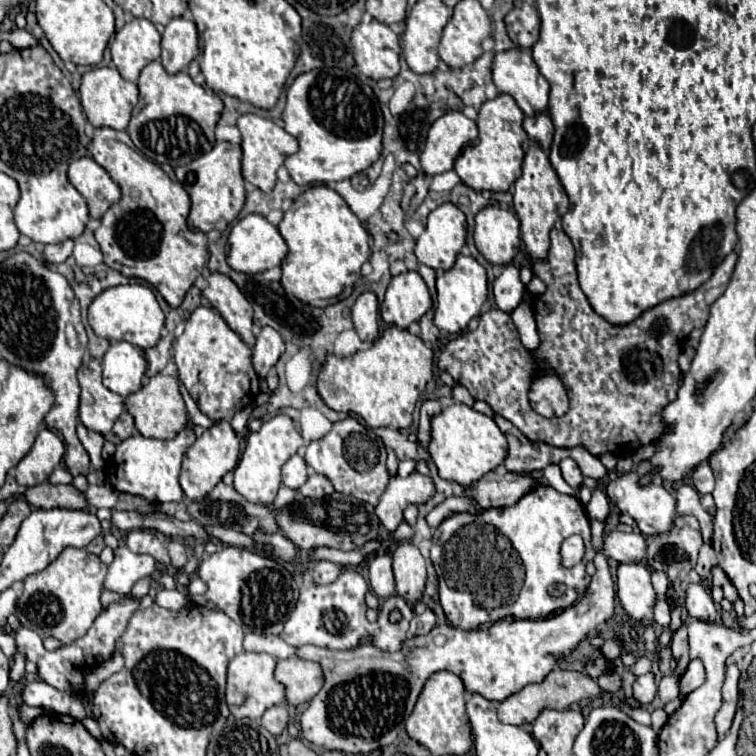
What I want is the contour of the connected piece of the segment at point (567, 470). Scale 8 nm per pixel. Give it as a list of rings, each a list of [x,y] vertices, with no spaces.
[[[571,458],[561,460],[561,462],[559,462],[559,468],[561,468],[561,472],[563,472],[565,482],[567,482],[571,488],[579,488],[579,486],[581,486],[581,482],[583,482],[583,474],[581,474],[579,466],[577,466]]]

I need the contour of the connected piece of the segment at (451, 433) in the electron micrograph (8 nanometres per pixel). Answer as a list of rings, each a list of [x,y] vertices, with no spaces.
[[[453,402],[441,414],[433,416],[431,442],[427,450],[441,478],[469,488],[483,474],[503,464],[503,460],[507,458],[507,440],[499,426],[493,422],[493,418],[475,412],[465,404]]]

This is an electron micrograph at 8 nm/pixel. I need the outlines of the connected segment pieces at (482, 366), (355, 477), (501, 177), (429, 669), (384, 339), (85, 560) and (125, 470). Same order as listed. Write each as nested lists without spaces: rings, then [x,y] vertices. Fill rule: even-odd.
[[[551,230],[549,262],[535,262],[531,268],[533,274],[537,274],[541,280],[545,280],[545,286],[547,286],[545,294],[541,296],[541,302],[537,302],[537,306],[533,308],[535,318],[537,318],[539,336],[541,336],[541,348],[535,354],[529,354],[519,342],[519,334],[517,334],[517,328],[513,326],[511,316],[507,316],[501,310],[493,310],[493,312],[481,314],[481,322],[479,322],[477,330],[459,334],[457,338],[453,338],[445,346],[445,350],[439,356],[439,370],[443,366],[445,372],[449,372],[457,384],[463,384],[475,400],[487,402],[495,414],[501,414],[503,418],[507,418],[531,442],[545,442],[545,444],[557,446],[557,448],[583,446],[593,456],[601,456],[605,452],[611,452],[619,458],[629,456],[639,446],[651,444],[655,438],[659,438],[663,434],[663,428],[665,428],[663,408],[677,398],[677,388],[679,388],[679,378],[681,378],[681,370],[677,366],[677,358],[681,354],[681,342],[685,342],[685,336],[689,336],[689,332],[693,328],[705,326],[707,316],[709,316],[707,310],[725,292],[725,288],[731,280],[735,262],[737,262],[737,254],[731,252],[715,268],[713,276],[697,290],[683,294],[679,298],[669,298],[669,300],[657,304],[655,308],[649,308],[639,320],[625,324],[625,326],[617,326],[617,324],[607,322],[603,316],[599,316],[591,308],[583,290],[579,288],[577,270],[575,270],[575,248],[571,244],[571,238],[563,230]],[[535,358],[545,362],[545,366],[553,368],[567,388],[571,406],[569,406],[567,414],[563,414],[561,418],[539,416],[529,406],[529,400],[527,400],[529,380],[533,380],[537,376]]]
[[[355,418],[335,422],[333,430],[325,438],[311,442],[305,452],[307,466],[313,468],[317,474],[327,476],[337,492],[351,494],[363,502],[369,502],[371,506],[379,502],[379,496],[383,494],[389,482],[385,458],[387,454],[381,438],[371,428],[359,424]]]
[[[499,94],[495,100],[483,102],[477,118],[479,140],[455,160],[455,172],[469,188],[475,192],[507,192],[511,184],[521,176],[521,162],[525,156],[523,144],[527,142],[527,134],[521,128],[523,118],[525,114],[509,94]]]
[[[593,520],[590,523],[593,534],[593,546],[597,550],[595,556],[595,568],[597,572],[591,578],[591,584],[577,604],[561,610],[559,614],[553,614],[543,620],[513,620],[513,622],[497,622],[491,624],[491,628],[479,628],[479,630],[459,630],[447,624],[435,626],[425,636],[407,638],[403,648],[399,652],[381,652],[373,644],[361,644],[351,650],[329,650],[329,648],[317,648],[317,646],[301,646],[299,656],[305,660],[317,660],[323,666],[325,672],[325,684],[317,692],[317,696],[309,702],[307,710],[301,714],[301,734],[311,744],[325,748],[325,750],[341,750],[345,754],[369,754],[381,746],[389,746],[395,742],[399,730],[405,726],[405,720],[413,712],[413,706],[423,690],[423,684],[433,672],[449,670],[457,674],[465,690],[471,694],[481,694],[483,698],[491,702],[501,702],[507,696],[519,692],[523,686],[533,682],[543,682],[543,678],[553,670],[559,656],[567,656],[571,650],[579,646],[579,642],[595,630],[601,622],[609,620],[613,616],[615,608],[615,582],[609,572],[607,558],[601,554],[601,538],[603,538],[603,522]],[[437,636],[443,636],[445,642],[437,644]]]
[[[389,326],[371,344],[371,348],[361,350],[355,356],[341,360],[335,354],[331,354],[317,378],[317,390],[329,408],[333,408],[337,412],[355,412],[371,428],[393,426],[397,430],[403,430],[403,428],[411,426],[411,416],[413,416],[415,404],[421,398],[421,392],[417,386],[427,386],[427,382],[431,378],[433,378],[433,350],[429,346],[425,346],[425,342],[419,336],[413,336],[407,330],[401,330],[397,326]]]
[[[65,548],[55,562],[45,570],[25,578],[23,594],[17,602],[17,616],[23,626],[37,632],[41,638],[59,638],[63,644],[69,644],[87,634],[99,612],[103,610],[99,596],[103,590],[103,580],[107,566],[99,556],[89,554],[81,548]]]
[[[191,426],[181,430],[173,440],[155,440],[155,438],[145,438],[141,434],[133,434],[131,438],[123,440],[117,446],[117,452],[113,454],[107,468],[107,478],[117,492],[141,496],[151,504],[181,502],[183,500],[183,488],[179,486],[181,460],[193,442],[195,442],[195,432]]]

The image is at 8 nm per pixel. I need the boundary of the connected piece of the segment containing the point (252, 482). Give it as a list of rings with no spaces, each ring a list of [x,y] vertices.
[[[277,414],[271,420],[263,422],[261,430],[251,432],[247,436],[247,446],[245,452],[233,470],[235,474],[235,490],[253,504],[271,504],[277,496],[277,490],[281,488],[281,468],[283,464],[301,448],[305,446],[305,440],[301,434],[295,430],[293,420],[285,414]]]

